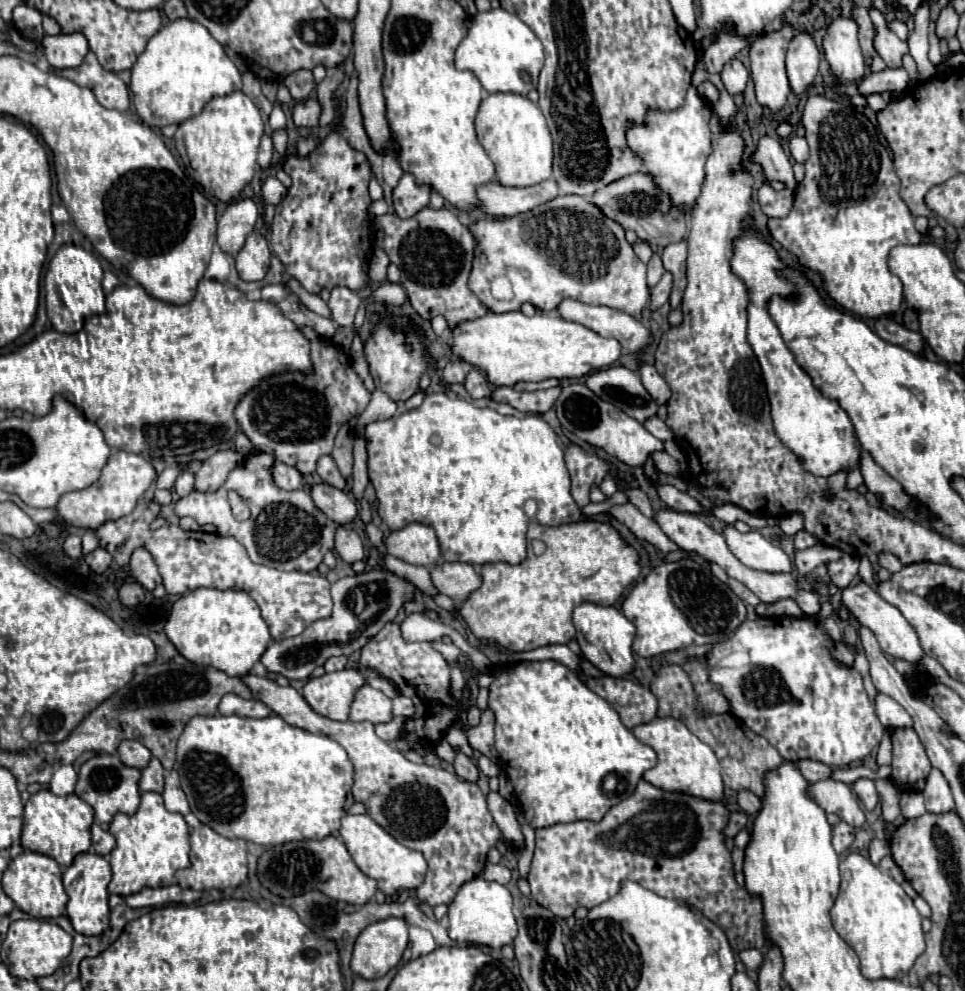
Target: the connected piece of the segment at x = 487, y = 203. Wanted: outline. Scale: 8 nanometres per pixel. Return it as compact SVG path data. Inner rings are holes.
M547 179L531 187L505 187L493 181L477 191L477 197L481 199L481 211L493 217L515 217L519 213L527 213L555 199L557 195L559 185L555 179Z

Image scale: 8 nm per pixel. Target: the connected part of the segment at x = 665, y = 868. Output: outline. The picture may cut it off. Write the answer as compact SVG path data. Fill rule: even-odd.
M639 781L635 793L609 809L601 823L575 821L557 823L549 829L537 829L535 855L529 869L531 897L553 915L567 919L577 907L593 909L595 905L607 901L619 891L621 881L631 879L641 887L667 897L681 899L689 907L699 909L711 921L717 921L729 937L731 947L739 953L743 949L763 949L765 947L765 921L761 897L749 893L735 881L731 853L725 845L725 827L729 823L729 809L721 801L707 801L691 797L685 793L669 793L647 781Z

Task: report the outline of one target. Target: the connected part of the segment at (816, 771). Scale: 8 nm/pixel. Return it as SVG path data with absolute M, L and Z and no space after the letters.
M801 759L795 763L797 769L801 771L801 775L807 779L807 781L821 781L821 779L827 779L831 775L831 769L819 761L811 761L811 759Z

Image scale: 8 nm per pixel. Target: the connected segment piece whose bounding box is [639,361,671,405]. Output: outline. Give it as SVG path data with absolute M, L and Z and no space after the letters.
M639 363L639 377L641 377L641 383L643 387L653 395L653 399L657 401L657 405L665 405L667 399L671 397L669 393L669 387L665 383L665 379L655 371L653 365L649 363Z

